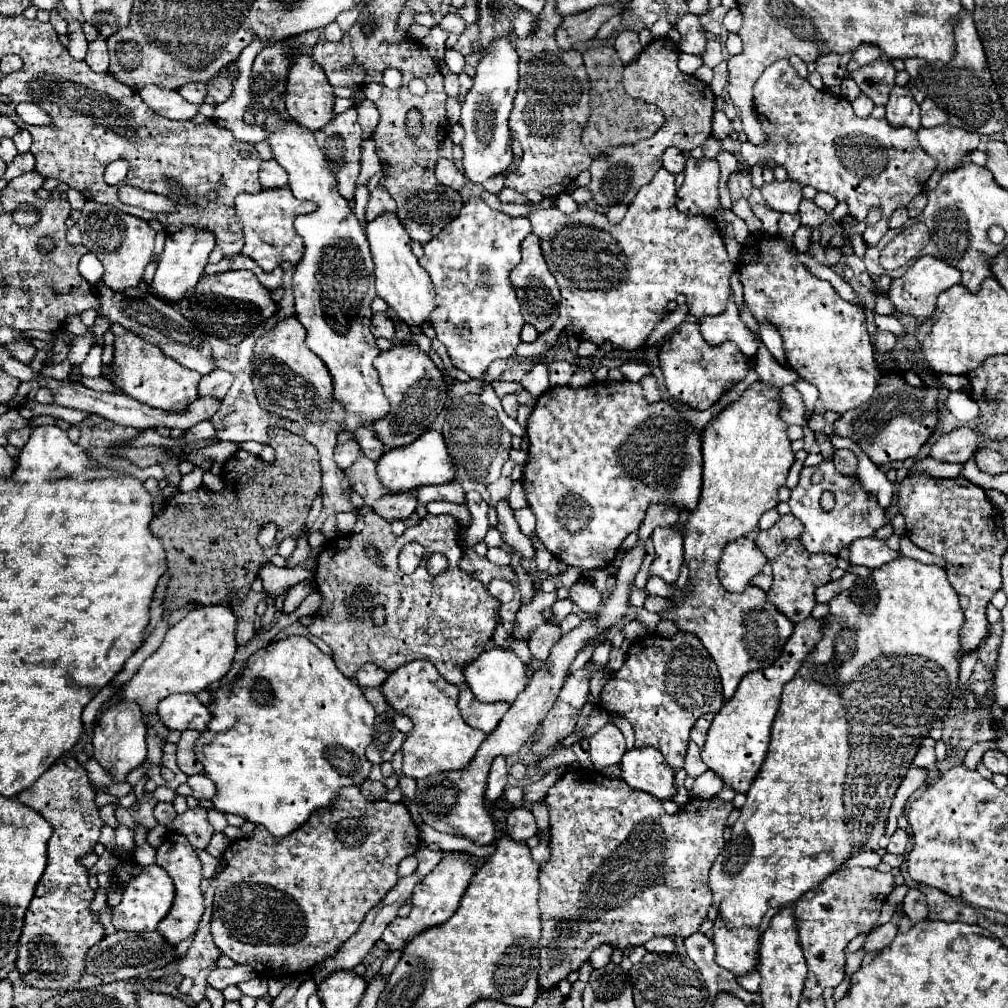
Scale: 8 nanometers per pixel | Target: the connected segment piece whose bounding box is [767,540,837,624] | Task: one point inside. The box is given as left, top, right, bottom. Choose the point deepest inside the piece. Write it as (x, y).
(796, 574)

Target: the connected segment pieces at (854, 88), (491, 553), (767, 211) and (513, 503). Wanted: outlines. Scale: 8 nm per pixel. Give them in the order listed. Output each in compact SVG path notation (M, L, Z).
M845 78L845 80L841 82L841 94L843 94L847 100L855 100L855 98L859 96L859 86L857 86L857 82L851 80L851 78Z
M489 548L487 550L487 560L497 564L497 566L507 566L511 562L511 556L501 548Z
M753 206L753 212L755 216L763 222L763 230L769 234L769 236L775 236L777 234L777 220L779 220L779 212L773 212L771 208L767 206Z
M515 482L513 488L511 488L511 494L509 494L509 506L511 506L511 508L523 508L523 506L527 506L525 492L523 492L521 482Z

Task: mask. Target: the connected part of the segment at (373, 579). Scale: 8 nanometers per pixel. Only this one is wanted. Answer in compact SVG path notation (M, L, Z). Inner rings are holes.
M373 512L367 514L363 532L349 536L349 548L339 548L337 542L329 542L323 548L323 552L317 556L317 568L315 568L315 584L323 602L319 610L311 616L313 622L307 626L307 630L319 636L323 642L327 642L327 646L333 650L337 668L345 676L353 678L355 672L365 662L373 662L375 666L391 674L399 666L405 666L419 658L427 658L447 682L455 686L465 686L465 666L469 666L475 658L479 658L479 654L485 650L485 644L491 640L493 630L497 626L499 602L487 592L481 580L459 568L459 560L463 558L459 534L461 526L453 516L427 514L417 526L411 526L401 536L395 536L389 524ZM409 542L423 544L425 558L421 560L419 568L413 574L403 574L401 568L397 566L397 556L403 544ZM365 544L371 544L377 550L377 556L371 556ZM435 552L441 552L449 560L449 566L439 574L429 574L427 560ZM379 606L383 606L387 614L383 624L375 624L371 618L373 610Z

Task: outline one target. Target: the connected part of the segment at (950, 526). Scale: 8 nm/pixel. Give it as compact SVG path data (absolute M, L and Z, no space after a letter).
M927 474L907 476L901 482L899 512L905 516L909 540L931 554L943 554L947 560L947 578L959 594L965 612L961 646L963 652L975 650L987 636L989 622L985 606L1001 584L1001 558L1007 548L1001 512L987 500L985 490L967 478L957 476L943 480Z

